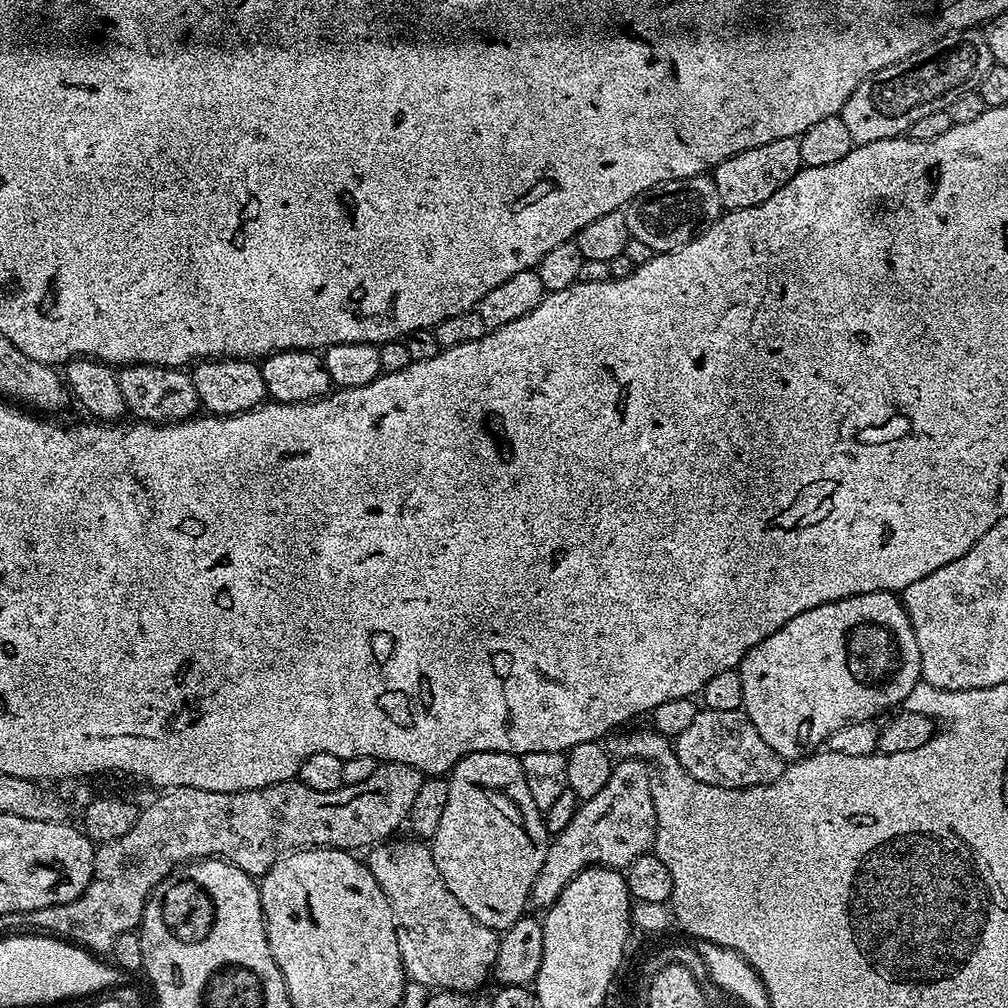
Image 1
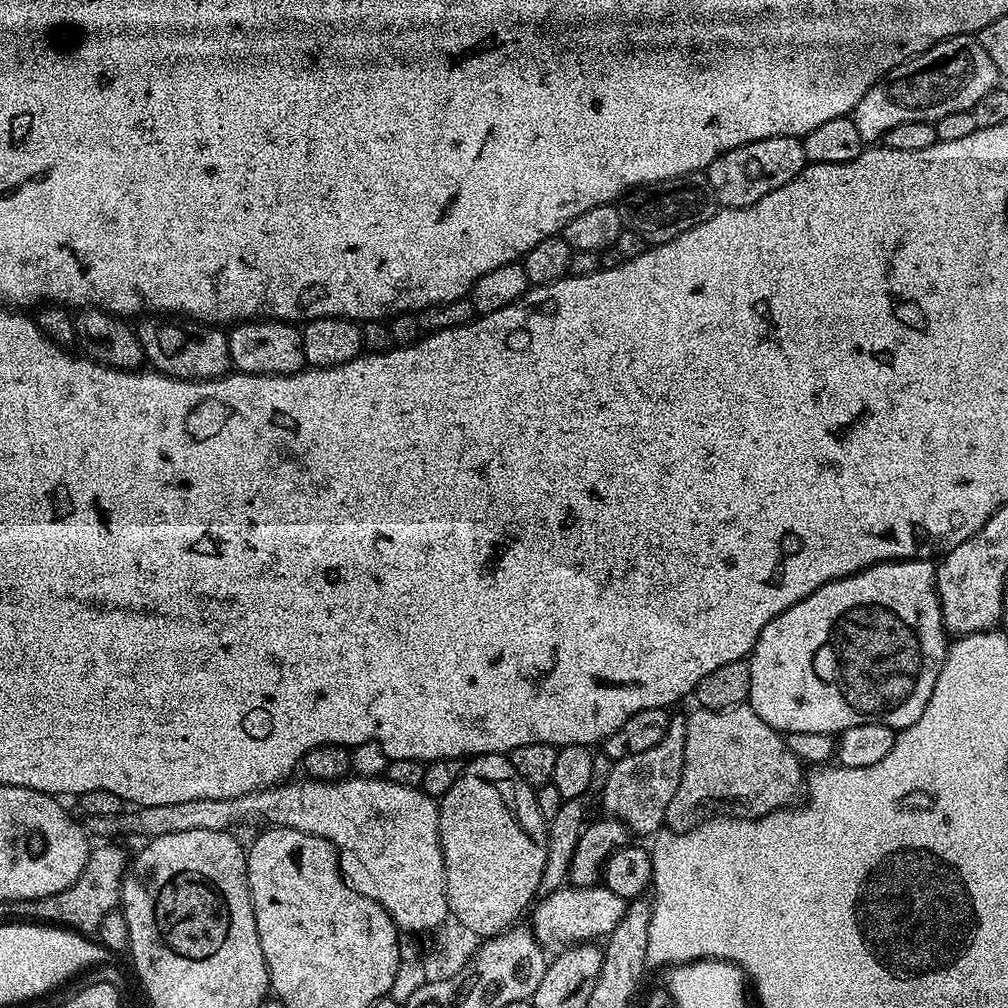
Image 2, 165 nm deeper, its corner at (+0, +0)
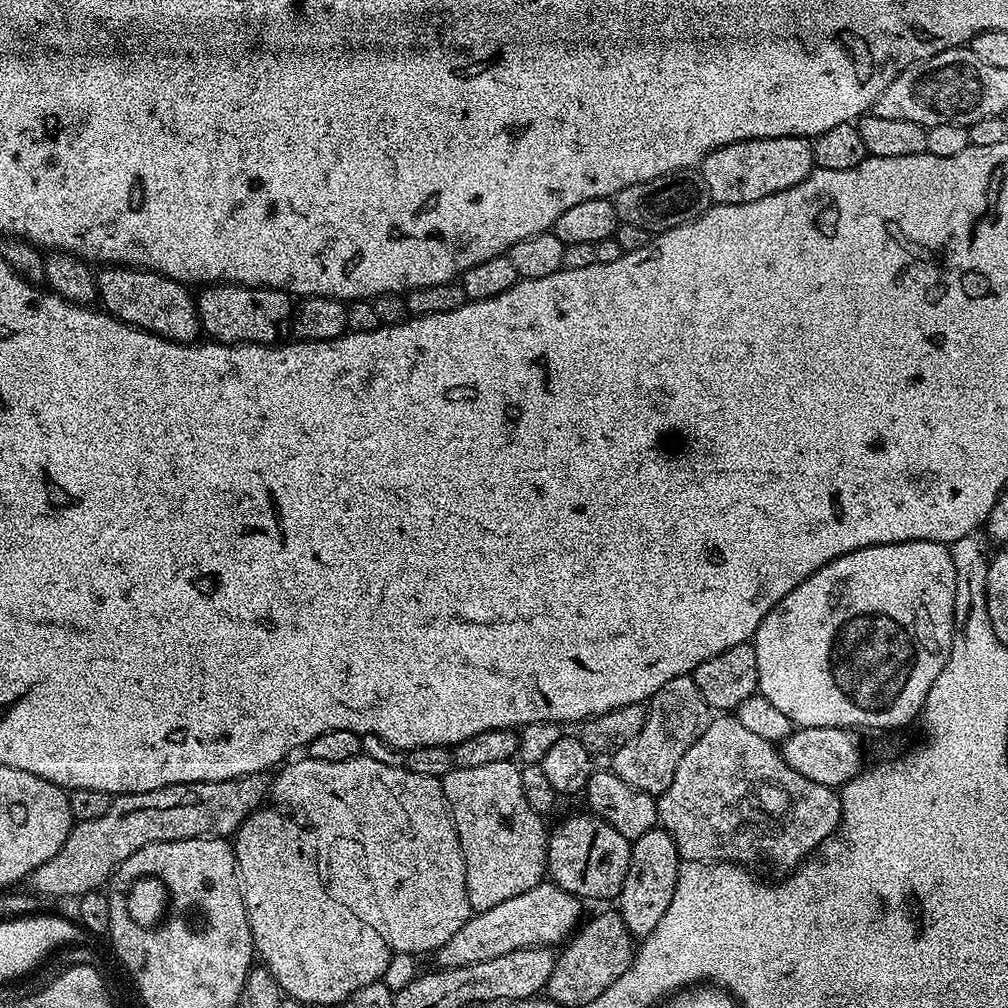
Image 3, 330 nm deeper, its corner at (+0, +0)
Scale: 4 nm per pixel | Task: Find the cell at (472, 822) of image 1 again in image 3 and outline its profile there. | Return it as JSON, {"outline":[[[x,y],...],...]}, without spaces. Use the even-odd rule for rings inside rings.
{"outline":[[[512,760],[506,762],[489,762],[487,766],[455,766],[442,778],[444,785],[444,801],[448,803],[448,813],[452,816],[452,824],[458,834],[458,842],[462,850],[462,858],[466,866],[466,894],[473,913],[490,910],[490,906],[499,906],[506,898],[514,898],[514,894],[523,894],[531,887],[538,886],[546,880],[548,871],[548,852],[542,852],[540,846],[520,840],[520,834],[526,838],[536,836],[530,832],[530,826],[522,824],[526,820],[520,808],[526,808],[526,798],[522,798],[521,769],[514,766]]]}

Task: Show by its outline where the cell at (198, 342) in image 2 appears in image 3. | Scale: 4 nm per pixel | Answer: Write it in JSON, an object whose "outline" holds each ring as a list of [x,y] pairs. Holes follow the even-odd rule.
{"outline":[[[104,266],[96,272],[96,294],[101,304],[103,311],[109,312],[111,316],[114,318],[118,318],[122,322],[126,322],[130,326],[134,326],[135,328],[141,328],[142,330],[146,330],[150,334],[154,334],[155,336],[161,336],[164,340],[173,340],[174,342],[178,342],[179,344],[190,344],[193,343],[197,339],[196,335],[201,335],[202,329],[200,326],[200,317],[196,315],[196,302],[191,292],[189,285],[183,284],[182,282],[178,282],[174,278],[170,278],[169,276],[164,276],[161,272],[151,272],[148,268],[134,268],[131,266]]]}

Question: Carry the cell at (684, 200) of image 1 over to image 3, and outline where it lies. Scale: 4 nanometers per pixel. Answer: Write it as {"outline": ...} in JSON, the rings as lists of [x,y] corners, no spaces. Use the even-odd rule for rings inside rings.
{"outline":[[[680,168],[677,172],[667,172],[664,176],[626,186],[626,190],[617,192],[614,197],[616,213],[621,224],[642,226],[649,234],[659,234],[674,230],[686,222],[694,222],[714,201],[710,189],[706,187],[706,178],[696,168]]]}

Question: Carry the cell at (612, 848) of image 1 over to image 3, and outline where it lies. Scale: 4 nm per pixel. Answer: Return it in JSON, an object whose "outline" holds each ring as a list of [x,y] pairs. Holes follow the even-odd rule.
{"outline":[[[691,675],[679,676],[666,686],[662,686],[646,704],[648,713],[642,730],[626,746],[611,753],[610,770],[622,782],[630,782],[643,792],[659,794],[665,792],[674,782],[674,770],[678,770],[678,762],[682,762],[682,754],[690,750],[693,742],[706,730],[710,719],[710,709],[701,691],[695,685]]]}

